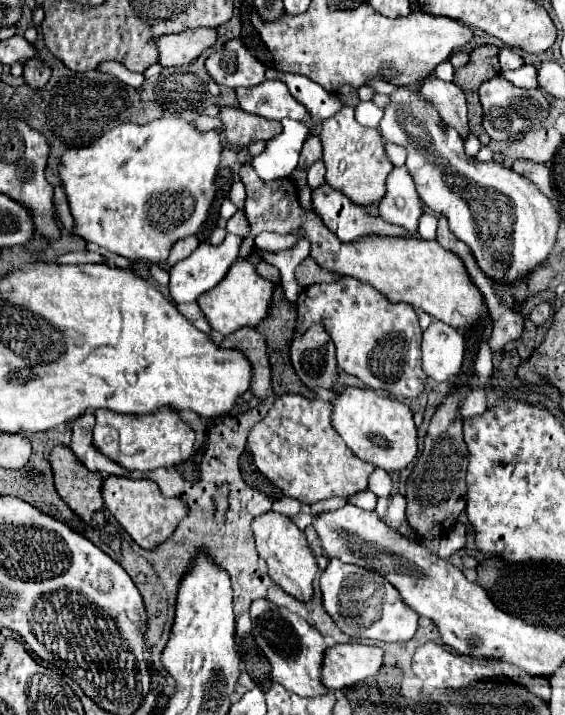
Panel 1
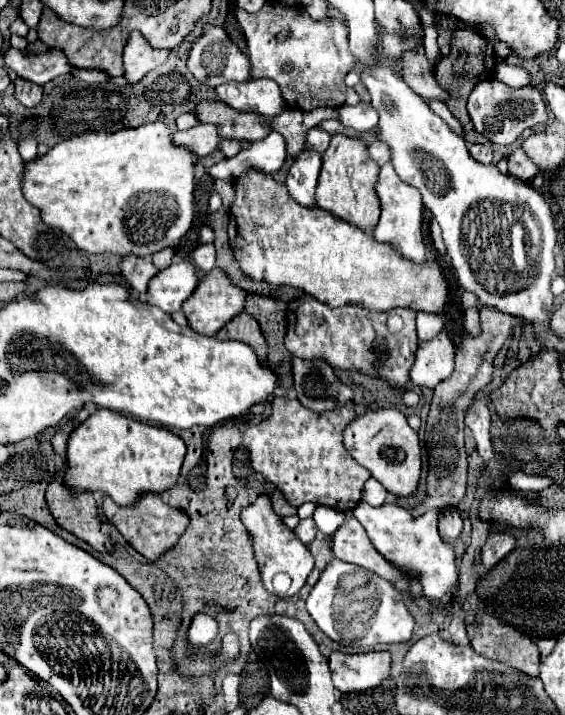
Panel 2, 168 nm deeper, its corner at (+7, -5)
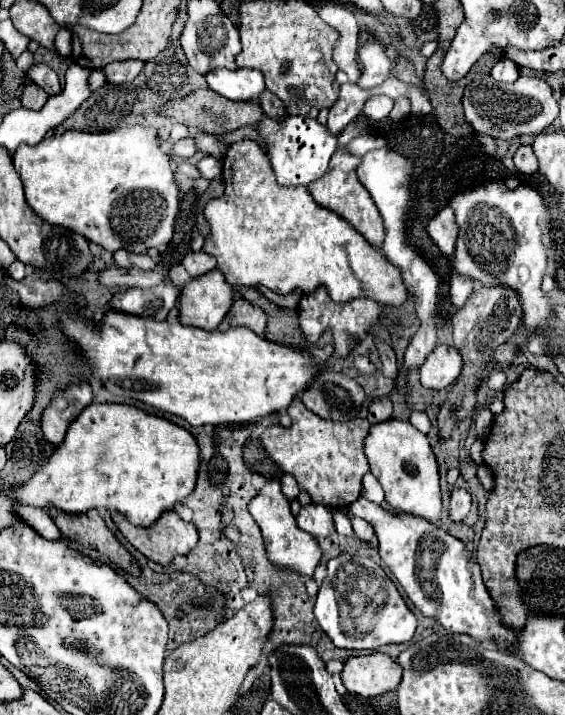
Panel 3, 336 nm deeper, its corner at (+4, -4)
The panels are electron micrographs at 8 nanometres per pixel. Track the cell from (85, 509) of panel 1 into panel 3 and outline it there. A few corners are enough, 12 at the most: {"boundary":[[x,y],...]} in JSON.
{"boundary":[[96,510],[50,518],[72,542],[98,550],[126,574],[138,562],[114,538]]}

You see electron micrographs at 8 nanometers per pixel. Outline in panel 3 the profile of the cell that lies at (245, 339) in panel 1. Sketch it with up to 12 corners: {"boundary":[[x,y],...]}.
{"boundary":[[242,296],[220,324],[220,330],[246,326],[258,336],[266,332],[266,314]]}

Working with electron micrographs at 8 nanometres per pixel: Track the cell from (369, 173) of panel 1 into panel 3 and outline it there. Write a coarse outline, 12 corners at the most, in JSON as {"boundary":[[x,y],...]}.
{"boundary":[[336,150],[326,174],[308,184],[312,198],[344,218],[374,248],[386,228],[358,158]]}

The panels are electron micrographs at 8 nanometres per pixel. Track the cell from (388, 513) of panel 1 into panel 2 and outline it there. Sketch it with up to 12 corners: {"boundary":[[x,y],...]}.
{"boundary":[[399,505],[353,509],[375,549],[447,603],[457,587],[453,545],[439,511]]}

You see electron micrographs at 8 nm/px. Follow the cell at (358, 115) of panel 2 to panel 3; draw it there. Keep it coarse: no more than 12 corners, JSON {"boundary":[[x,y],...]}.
{"boundary":[[372,96],[364,104],[364,114],[378,122],[390,114],[390,96]]}

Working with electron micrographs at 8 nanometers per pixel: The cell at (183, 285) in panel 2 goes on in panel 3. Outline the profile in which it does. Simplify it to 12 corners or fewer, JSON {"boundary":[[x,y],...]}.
{"boundary":[[172,282],[112,296],[110,310],[166,320],[180,290]]}

